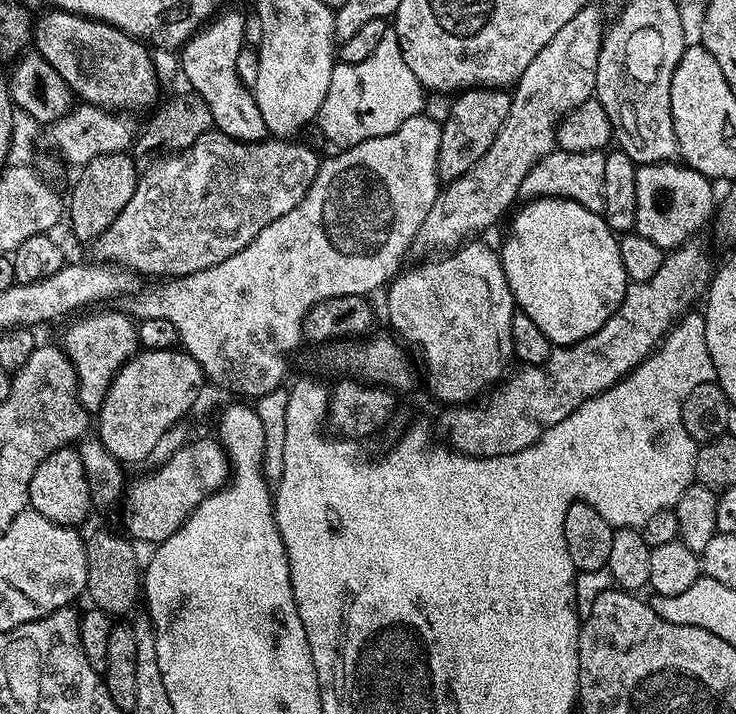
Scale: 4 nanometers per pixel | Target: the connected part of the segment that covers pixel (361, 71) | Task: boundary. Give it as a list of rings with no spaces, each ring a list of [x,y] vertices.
[[[395,31],[382,34],[382,42],[370,58],[357,64],[337,63],[330,74],[330,86],[326,90],[326,98],[320,110],[328,114],[320,114],[318,125],[320,132],[336,146],[351,146],[358,142],[366,142],[370,138],[378,138],[398,130],[406,118],[414,118],[425,111],[424,96],[426,90],[414,78],[414,70],[406,66],[406,58],[402,58],[400,43]]]

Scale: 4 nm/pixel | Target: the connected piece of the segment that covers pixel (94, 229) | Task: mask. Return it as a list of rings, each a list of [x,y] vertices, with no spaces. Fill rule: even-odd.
[[[115,152],[114,155],[99,155],[79,169],[80,174],[72,186],[70,204],[66,206],[72,232],[78,239],[91,242],[101,236],[129,202],[138,179],[138,168],[136,172],[133,163],[135,161],[129,153]]]

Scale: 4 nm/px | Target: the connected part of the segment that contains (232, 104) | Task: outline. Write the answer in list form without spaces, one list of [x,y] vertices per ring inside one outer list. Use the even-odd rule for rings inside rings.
[[[223,12],[184,41],[178,52],[180,68],[188,79],[187,87],[210,106],[215,131],[243,144],[257,144],[269,135],[269,130],[266,122],[262,122],[262,110],[258,110],[255,95],[241,83],[235,68],[236,56],[246,47],[244,16],[240,12]]]

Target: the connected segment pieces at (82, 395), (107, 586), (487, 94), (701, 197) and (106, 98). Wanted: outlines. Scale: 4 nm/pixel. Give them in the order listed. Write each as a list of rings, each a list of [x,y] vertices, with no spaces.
[[[127,311],[92,312],[76,320],[64,332],[62,347],[76,371],[76,397],[88,413],[100,411],[106,390],[116,371],[138,351],[136,324]]]
[[[96,532],[84,541],[88,587],[86,596],[95,607],[101,608],[113,618],[124,615],[135,606],[142,592],[142,561],[136,555],[135,543],[127,535],[116,532]]]
[[[479,86],[461,91],[456,98],[448,108],[448,117],[443,117],[440,125],[442,142],[438,142],[438,174],[444,182],[462,178],[462,174],[466,174],[466,170],[490,150],[490,142],[498,138],[498,130],[502,130],[502,122],[512,101],[511,95],[503,88]]]
[[[680,162],[666,164],[641,164],[636,169],[636,186],[638,214],[634,231],[642,238],[650,238],[654,246],[665,250],[675,250],[688,243],[697,235],[700,227],[707,225],[714,215],[714,196],[712,200],[713,181],[698,174],[692,168]]]
[[[53,8],[51,10],[44,10],[35,17],[34,27],[32,30],[32,44],[35,51],[39,52],[42,58],[46,58],[46,62],[50,62],[50,66],[54,66],[54,70],[58,70],[58,74],[62,74],[62,78],[66,82],[66,86],[70,86],[73,97],[79,98],[85,104],[93,104],[99,108],[106,108],[113,112],[121,114],[135,113],[135,108],[148,108],[151,109],[152,103],[156,100],[156,68],[152,65],[152,60],[148,57],[149,49],[145,47],[141,41],[137,40],[134,36],[128,36],[122,31],[121,28],[115,28],[113,24],[103,24],[101,20],[91,20],[89,16],[79,16],[73,12],[64,12],[60,8]]]

